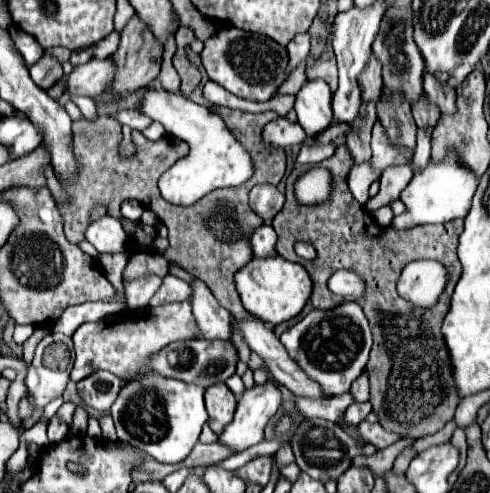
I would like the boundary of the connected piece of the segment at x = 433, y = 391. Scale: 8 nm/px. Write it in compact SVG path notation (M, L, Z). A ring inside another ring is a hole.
M339 145L335 155L321 161L321 167L333 173L333 193L331 199L321 205L299 205L293 193L293 183L309 169L307 165L295 165L287 177L285 205L273 219L273 229L279 235L277 253L287 259L301 263L313 281L311 301L315 309L331 309L345 299L331 293L327 287L329 277L339 269L351 269L365 281L363 297L355 299L369 319L373 331L373 349L367 363L369 385L371 385L371 405L379 415L379 423L401 437L427 437L445 427L453 419L455 407L459 403L459 389L455 387L453 367L449 351L441 333L443 317L449 311L449 299L453 287L461 275L461 263L457 259L457 239L463 231L463 219L453 219L435 227L415 227L407 231L397 231L393 227L379 227L373 215L359 205L351 191L347 189L347 173L355 165L349 149ZM307 241L317 249L315 261L303 261L295 253L295 243ZM415 259L435 259L445 265L449 273L447 287L439 297L437 305L431 309L413 307L409 301L399 297L395 285L403 267Z

